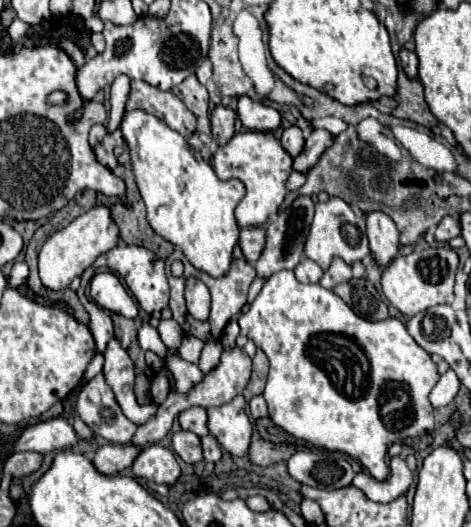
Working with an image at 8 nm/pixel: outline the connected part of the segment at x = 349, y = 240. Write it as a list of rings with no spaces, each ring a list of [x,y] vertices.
[[[330,198],[328,202],[318,202],[316,204],[316,216],[314,216],[314,222],[310,226],[304,252],[306,252],[306,256],[310,260],[318,262],[324,270],[330,266],[334,256],[344,258],[348,264],[364,260],[366,256],[370,256],[364,218],[356,216],[352,212],[352,208],[344,200],[340,200],[340,198]]]

